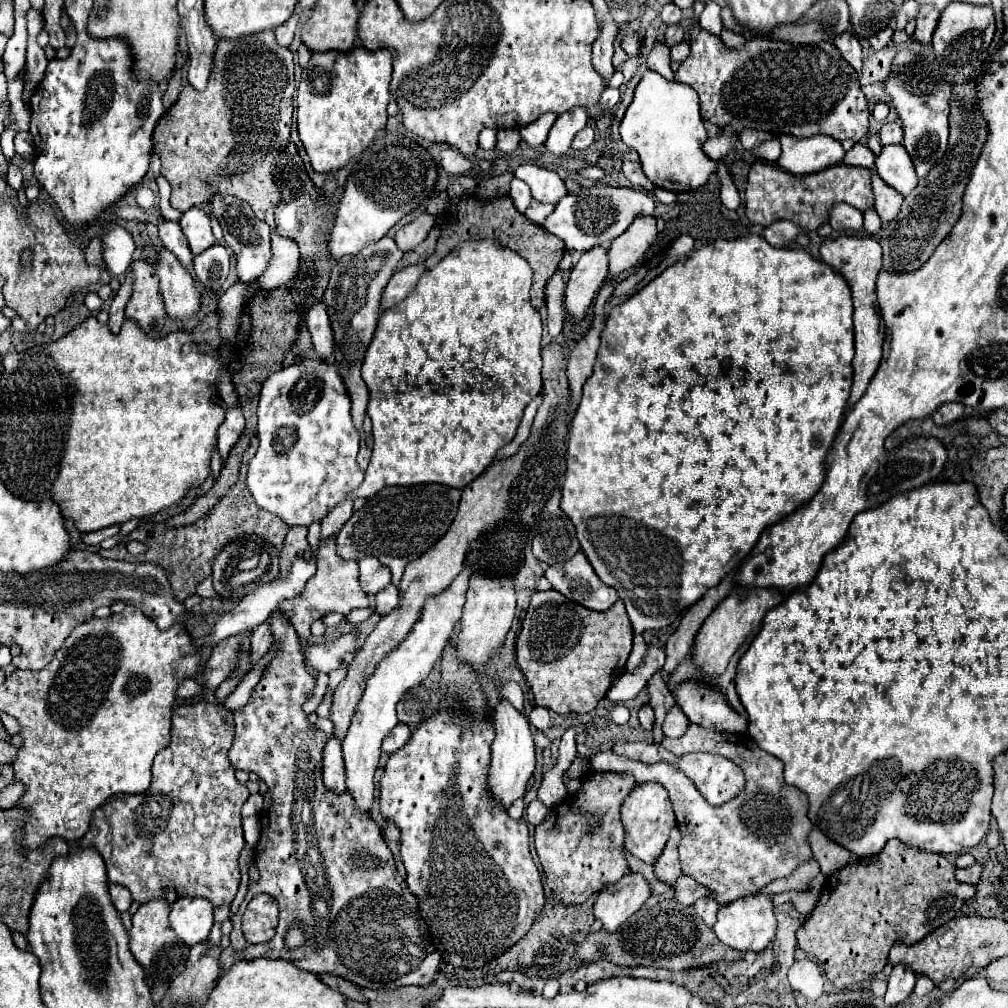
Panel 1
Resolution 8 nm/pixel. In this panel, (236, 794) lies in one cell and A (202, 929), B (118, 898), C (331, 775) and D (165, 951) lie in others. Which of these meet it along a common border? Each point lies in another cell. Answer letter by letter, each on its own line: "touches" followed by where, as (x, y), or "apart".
A: touches (198, 897)
B: touches (125, 887)
C: apart
D: touches (151, 900)

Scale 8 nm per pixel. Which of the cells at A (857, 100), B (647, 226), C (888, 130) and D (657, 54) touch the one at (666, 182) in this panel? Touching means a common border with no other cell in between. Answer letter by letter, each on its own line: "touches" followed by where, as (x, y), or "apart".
A: touches (696, 94)
B: apart
C: apart
D: touches (659, 74)

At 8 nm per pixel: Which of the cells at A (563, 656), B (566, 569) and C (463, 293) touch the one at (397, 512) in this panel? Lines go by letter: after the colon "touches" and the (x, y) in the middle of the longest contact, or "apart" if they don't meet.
A: apart
B: apart
C: touches (415, 484)

